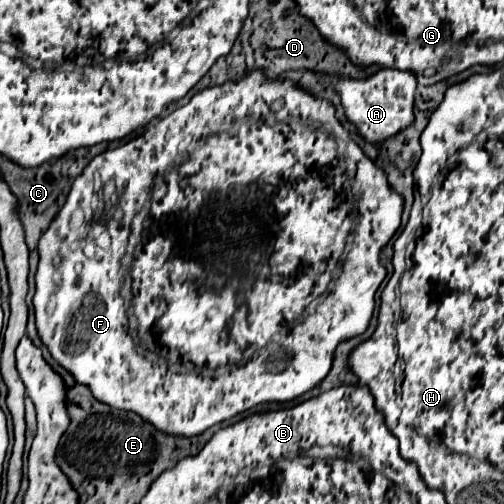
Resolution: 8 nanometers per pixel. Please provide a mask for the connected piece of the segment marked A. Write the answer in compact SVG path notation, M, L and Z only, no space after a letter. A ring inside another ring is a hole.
M382 68L366 80L350 80L350 78L336 80L334 90L342 98L346 116L352 124L356 124L356 128L366 140L378 144L380 140L386 140L388 136L394 136L396 132L400 132L400 128L406 128L408 124L412 124L416 76L410 76L410 74L412 72L396 72L392 68Z

